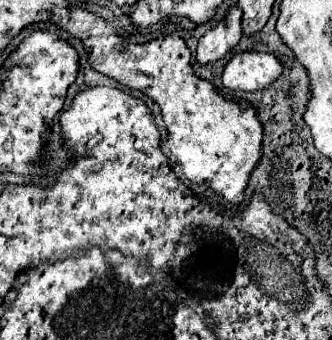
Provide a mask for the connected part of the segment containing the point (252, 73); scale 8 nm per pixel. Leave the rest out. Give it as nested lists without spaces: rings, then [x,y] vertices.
[[[238,53],[226,65],[222,83],[234,91],[260,91],[272,85],[282,71],[278,59],[270,53]]]

